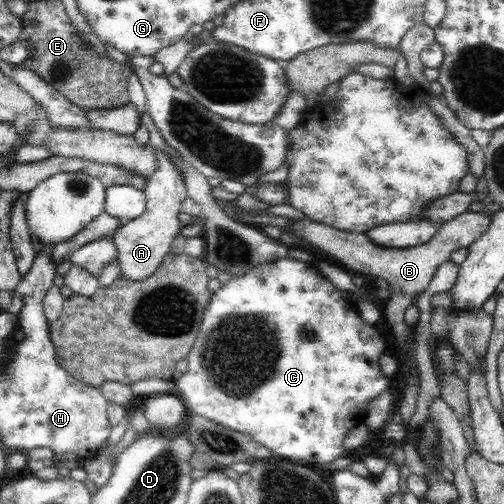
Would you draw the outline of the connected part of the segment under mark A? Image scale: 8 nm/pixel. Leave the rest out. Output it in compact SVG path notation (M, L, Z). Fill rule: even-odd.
M158 150L155 152L158 166L143 189L147 198L144 214L135 220L122 223L120 229L112 234L112 239L119 252L119 276L134 282L148 278L158 270L163 258L170 252L172 240L181 234L184 227L178 215L181 212L182 201L187 197L185 181L181 171L173 165L173 160L165 152Z

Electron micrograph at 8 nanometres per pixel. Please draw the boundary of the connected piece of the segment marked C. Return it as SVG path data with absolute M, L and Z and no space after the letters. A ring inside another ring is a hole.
M289 256L274 262L264 262L242 275L234 275L230 281L221 284L220 290L211 295L210 302L204 312L204 326L200 327L194 346L188 354L188 372L175 380L174 389L182 396L188 413L200 415L216 424L224 425L236 432L249 434L256 442L271 450L282 458L290 458L290 462L302 461L304 464L328 464L344 454L344 437L348 430L365 422L367 406L382 391L389 390L389 380L381 374L379 358L384 357L386 344L374 325L367 323L358 312L355 303L346 300L338 290L313 264L299 261Z

